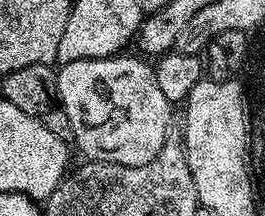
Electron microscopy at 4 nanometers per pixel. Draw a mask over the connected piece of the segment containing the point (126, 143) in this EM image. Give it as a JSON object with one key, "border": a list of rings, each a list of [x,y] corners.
{"border":[[[119,53],[110,56],[108,59],[81,59],[71,63],[63,63],[57,68],[58,101],[64,109],[64,113],[68,113],[68,121],[72,121],[73,142],[75,144],[78,143],[79,149],[86,154],[85,158],[87,160],[96,163],[115,163],[121,167],[147,167],[149,163],[162,154],[162,147],[168,141],[169,135],[166,134],[170,131],[170,109],[172,109],[172,103],[167,97],[164,97],[163,91],[160,90],[157,84],[157,79],[154,76],[155,68],[145,58],[137,58],[133,59],[130,53]]]}

